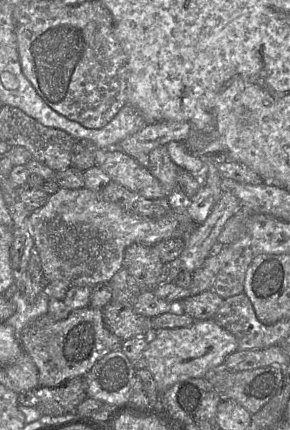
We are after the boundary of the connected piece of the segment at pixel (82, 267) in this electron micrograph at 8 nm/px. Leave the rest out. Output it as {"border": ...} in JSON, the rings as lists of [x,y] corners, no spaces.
{"border":[[[60,188],[56,193],[49,196],[48,201],[46,204],[41,207],[40,209],[31,212],[29,215],[29,224],[30,224],[30,232],[33,235],[34,243],[35,243],[35,253],[40,262],[41,269],[43,272],[44,279],[48,282],[52,281],[64,281],[67,284],[72,286],[89,286],[93,287],[98,284],[106,284],[108,283],[111,278],[121,269],[123,269],[123,259],[125,250],[131,246],[132,244],[143,244],[148,246],[153,246],[158,244],[164,240],[172,239],[172,238],[185,238],[186,235],[194,228],[195,224],[191,222],[191,220],[185,214],[183,205],[181,203],[176,203],[173,210],[165,215],[164,217],[152,220],[146,219],[142,217],[137,217],[131,215],[124,211],[118,205],[108,202],[103,199],[101,195],[101,191],[92,191],[86,188],[80,189],[67,189],[67,188]]]}

